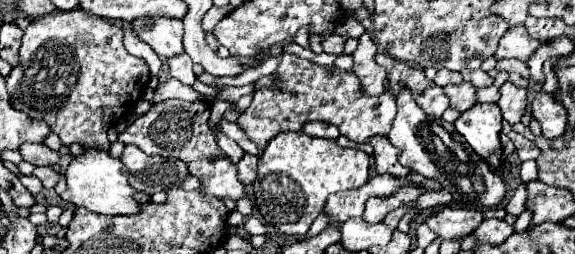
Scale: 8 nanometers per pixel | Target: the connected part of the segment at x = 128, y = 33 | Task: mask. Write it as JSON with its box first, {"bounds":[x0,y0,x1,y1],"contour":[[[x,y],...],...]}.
{"bounds":[123,23,161,75],"contour":[[[131,23],[123,25],[123,33],[125,33],[125,47],[127,47],[127,51],[131,55],[135,55],[135,57],[141,57],[149,65],[151,75],[159,75],[159,71],[161,71],[161,59],[153,53],[153,49],[147,43],[143,43],[141,39],[137,39],[137,33],[131,31]]]}

